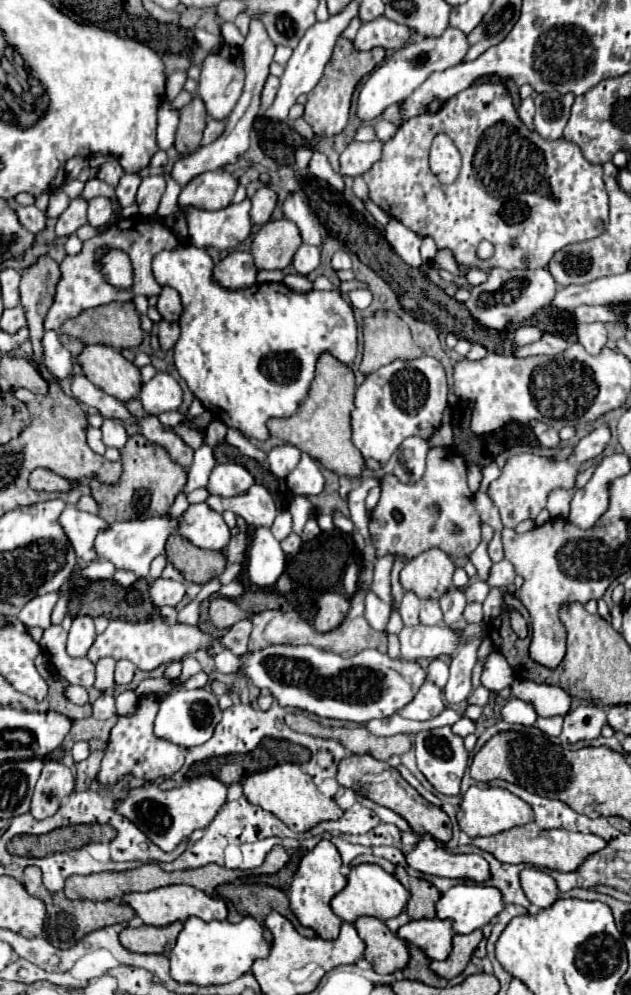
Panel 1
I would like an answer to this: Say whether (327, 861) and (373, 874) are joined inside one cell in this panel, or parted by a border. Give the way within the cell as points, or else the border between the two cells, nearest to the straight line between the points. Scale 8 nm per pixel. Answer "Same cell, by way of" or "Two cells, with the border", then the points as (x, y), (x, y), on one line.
Two cells, with the border (344, 922), (333, 913), (331, 899), (347, 886), (346, 873)

